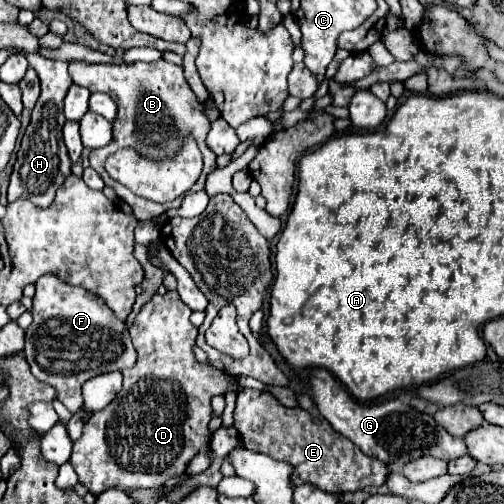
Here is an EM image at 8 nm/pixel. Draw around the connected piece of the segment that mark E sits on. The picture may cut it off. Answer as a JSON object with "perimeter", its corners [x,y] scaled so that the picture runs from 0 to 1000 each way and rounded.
{"perimeter":[[[480,774],[468,790],[464,845],[480,861],[480,889],[579,921],[579,968],[591,964],[591,948],[599,960],[619,960],[655,980],[706,976],[766,956],[770,929],[762,917],[718,901],[690,869],[663,857],[643,829],[623,825],[603,810],[567,810],[532,778]]]}

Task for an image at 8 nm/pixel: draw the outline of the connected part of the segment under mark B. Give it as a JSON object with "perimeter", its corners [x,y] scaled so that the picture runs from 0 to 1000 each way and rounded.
{"perimeter":[[[310,119],[310,123],[270,123],[270,127],[167,127],[167,123],[139,123],[139,151],[147,159],[147,167],[175,175],[179,183],[210,183],[226,194],[230,210],[234,210],[234,234],[226,238],[226,274],[214,290],[202,290],[194,298],[179,302],[179,329],[202,349],[206,365],[226,373],[226,381],[234,385],[234,393],[242,393],[266,421],[266,429],[274,437],[300,437],[308,429],[317,429],[333,413],[349,413],[357,409],[363,391],[353,391],[333,407],[286,397],[270,385],[262,385],[250,369],[226,361],[210,337],[206,337],[206,317],[226,306],[230,298],[242,294],[270,294],[282,298],[286,306],[302,310],[302,313],[325,313],[333,306],[341,306],[369,262],[377,262],[401,302],[401,317],[405,317],[405,333],[401,345],[393,353],[393,361],[381,369],[377,383],[391,381],[405,373],[405,357],[409,349],[429,333],[429,310],[425,302],[409,290],[409,266],[417,262],[417,238],[401,226],[401,206],[393,206],[385,183],[377,179],[361,135],[345,131],[337,123],[325,119]]]}

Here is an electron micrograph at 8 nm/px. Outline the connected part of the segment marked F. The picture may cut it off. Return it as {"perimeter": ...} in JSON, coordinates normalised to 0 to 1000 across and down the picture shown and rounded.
{"perimeter":[[[87,544],[71,560],[71,583],[63,591],[67,639],[52,655],[52,714],[63,726],[63,742],[83,758],[115,774],[115,794],[147,821],[163,810],[163,762],[194,742],[258,730],[258,706],[266,710],[266,687],[258,679],[254,651],[242,635],[226,631],[226,619],[175,575],[139,567],[107,544]]]}

